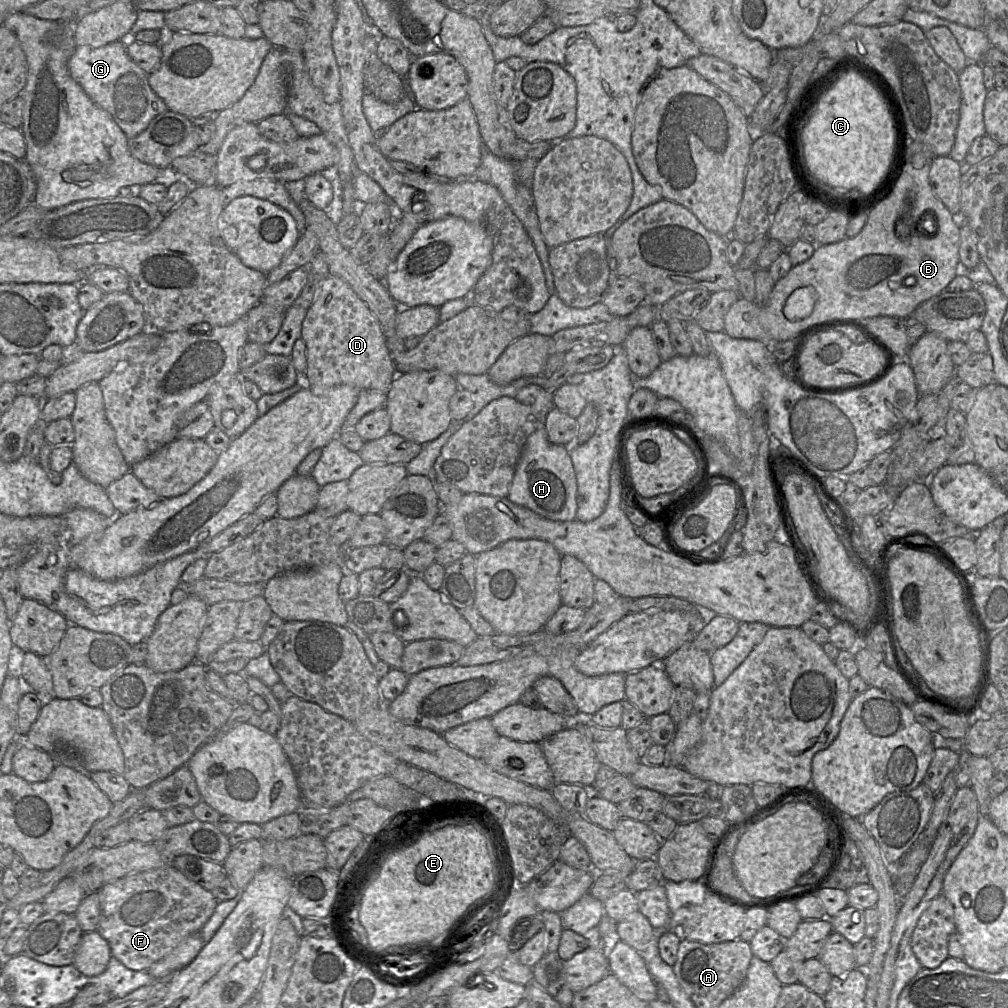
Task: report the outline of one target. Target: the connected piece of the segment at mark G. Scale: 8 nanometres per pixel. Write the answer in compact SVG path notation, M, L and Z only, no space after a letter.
M116 41L98 48L77 46L67 65L71 77L91 100L108 112L127 138L132 139L144 131L155 117L166 112L168 107L150 87L149 75L128 56L126 41Z

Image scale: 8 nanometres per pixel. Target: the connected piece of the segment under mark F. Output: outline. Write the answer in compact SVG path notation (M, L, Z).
M171 864L114 880L97 892L101 906L97 932L108 941L112 956L134 971L148 970L188 936L200 932L219 902L211 891L187 878Z

